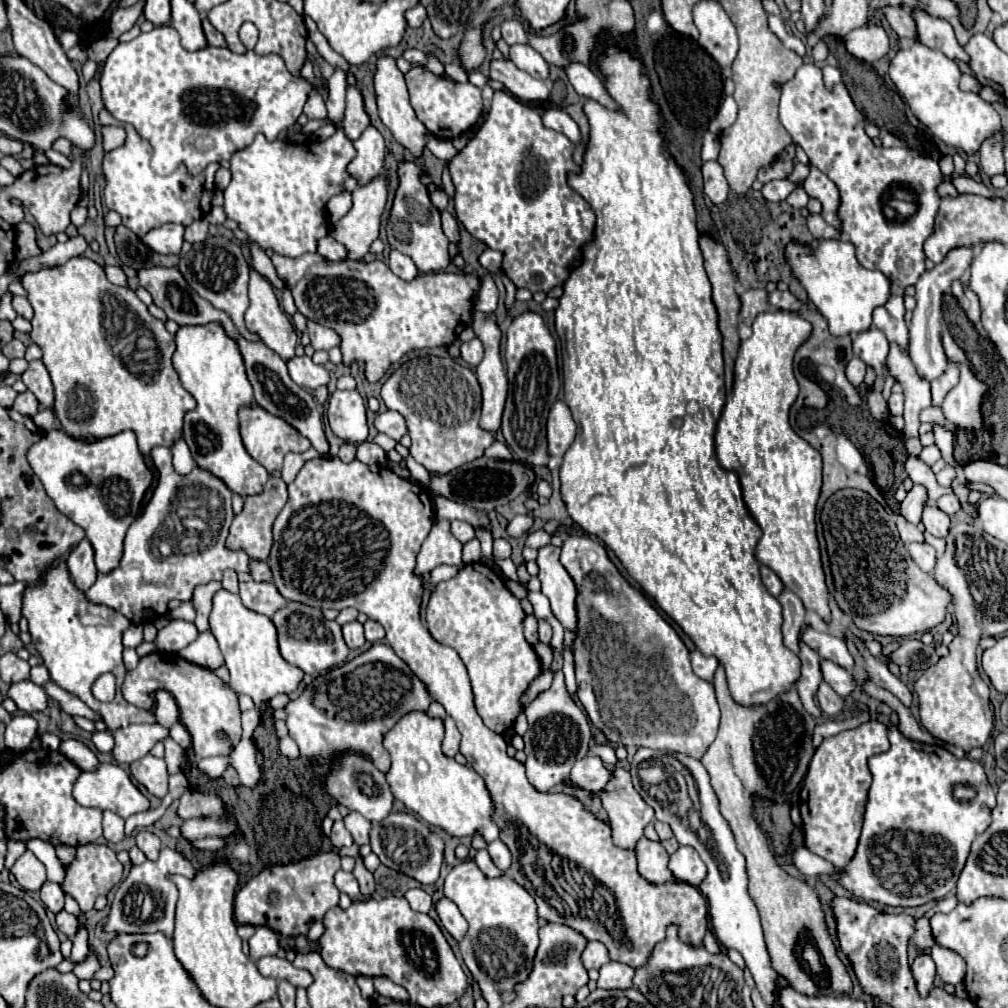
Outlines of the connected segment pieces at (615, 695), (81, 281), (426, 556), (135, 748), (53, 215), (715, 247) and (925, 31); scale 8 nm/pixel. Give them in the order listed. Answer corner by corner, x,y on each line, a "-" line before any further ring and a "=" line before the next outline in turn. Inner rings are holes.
569,535
560,562
572,576
578,594
578,632
572,650
578,700
592,726
612,744
662,748
700,758
716,736
720,710
714,686
692,672
688,648
676,630
640,590
628,584
595,536
=
84,256
70,258
62,266
28,272
20,282
34,308
30,338
44,354
42,362
54,384
54,408
62,428
70,432
70,436
86,436
92,440
130,428
138,436
142,454
148,454
154,446
172,446
182,434
184,412
194,408
194,398
184,390
178,372
172,366
174,336
164,328
164,322
148,314
146,304
138,300
134,290
118,288
108,282
104,268
-
104,294
110,296
110,304
104,304
102,308
=
436,520
428,538
418,554
418,564
414,568
416,576
424,576
440,564
462,564
462,544
450,534
448,520
=
130,724
114,732
114,750
112,756
118,764
130,764
146,756
152,746
168,738
168,730
160,724
=
82,160
72,162
70,170
64,170
64,168
54,166
54,164
34,166
34,168
26,170
22,176
18,176
18,180
8,190
14,198
18,198
22,202
22,206
26,210
30,210
30,214
36,218
40,230
46,236
58,234
58,232
66,230
66,226
70,224
70,210
78,204
78,198
80,198
80,170
82,170
=
700,236
700,248
702,248
702,254
704,254
704,268
706,268
706,274
708,274
710,284
712,284
712,300
714,300
716,310
718,310
718,324
720,324
720,332
722,332
722,338
724,338
722,346
724,346
724,364
726,364
726,384
728,384
728,390
732,390
730,384
734,382
734,362
736,362
736,354
738,354
738,348
740,348
740,336
738,336
740,298
734,290
736,274
730,266
726,248
722,244
712,242
708,236
=
920,8
910,10
914,22
916,22
916,40
928,48
940,50
950,60
962,60
968,62
968,56
964,48
956,42
954,30
946,20
932,18
928,12

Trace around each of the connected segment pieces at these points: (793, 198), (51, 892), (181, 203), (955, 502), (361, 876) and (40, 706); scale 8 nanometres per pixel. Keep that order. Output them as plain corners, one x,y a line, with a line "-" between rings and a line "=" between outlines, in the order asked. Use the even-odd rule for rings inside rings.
794,188
794,192
786,198
786,202
788,202
790,206
798,208
798,210
802,210
802,208
808,204
808,200
810,200
810,196
808,196
802,188
=
46,882
40,888
40,898
46,904
46,908
52,910
54,914
58,914
64,908
64,892
56,882
=
124,124
126,128
126,142
122,148
108,152
102,160
102,170
106,178
104,186
104,202
108,210
116,210
122,216
122,224
130,228
136,236
146,234
150,228
168,224
172,220
198,220
210,212
212,200
212,186
206,186
206,178
214,184
214,172
218,166
210,166
208,170
200,172
198,176
186,176
182,168
168,176
160,176
152,170
152,144
142,138
132,124
=
946,494
936,502
936,506
946,514
956,514
960,510
960,500
956,498
956,494
=
362,858
356,860
354,876
356,876
358,884
360,884
360,894
362,894
362,896
370,896
370,894
374,894
374,890
376,890
376,882
374,882
374,876
364,868
=
30,680
12,684
8,690
8,698
12,698
16,702
18,710
26,712
26,714
32,714
36,710
46,710
46,706
48,706
48,698
44,704
44,690

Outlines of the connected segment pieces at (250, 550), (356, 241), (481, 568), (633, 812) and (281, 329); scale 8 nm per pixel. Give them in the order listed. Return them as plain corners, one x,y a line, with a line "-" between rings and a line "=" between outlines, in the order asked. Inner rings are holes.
268,478
264,492
254,494
254,496
246,496
244,500
244,510
234,516
234,522
230,526
230,536
228,536
228,548
234,550
244,550
250,558
256,560
266,560
270,554
270,544
272,544
272,536
270,536
270,528
274,522
274,516
278,516
278,512
282,510
282,506
286,504
286,484
282,478
=
378,176
374,178
370,184
366,186
360,186
352,192
352,202
354,206
350,208
350,212
340,218
336,224
332,224
330,228
330,236
338,242
342,242
342,246
346,248
346,260
362,260
368,250
370,250
370,244
378,238
378,232
380,232
380,214
384,210
384,204
386,204
386,178
=
484,562
466,564
464,568
458,570
458,574
454,578
440,582
434,588
430,602
426,606
428,632
432,634
432,638
436,642
452,646
458,652
458,656
462,658
462,662
468,670
468,676
470,676
476,712
484,720
484,724
498,734
502,734
504,730
508,730
514,724
518,710
520,710
520,694
528,688
528,684
540,672
540,660
534,654
534,648
530,648
526,644
524,634
522,634
524,618
526,618
526,614
524,614
520,602
510,594
510,590
502,582
502,578
498,574
494,574
494,570
=
612,768
612,778
608,780
608,784
600,790
600,800
604,810
608,812
608,824
612,830
612,840
616,846
620,848
630,848
634,850
634,844
638,842
638,838
644,834
644,826
654,820
654,810
642,800
642,796
634,790
632,786
632,778
624,768
=
250,268
250,286
248,286
250,306
244,314
246,328
262,338
262,342
288,360
294,356
298,336
286,312
280,310
272,284
254,268

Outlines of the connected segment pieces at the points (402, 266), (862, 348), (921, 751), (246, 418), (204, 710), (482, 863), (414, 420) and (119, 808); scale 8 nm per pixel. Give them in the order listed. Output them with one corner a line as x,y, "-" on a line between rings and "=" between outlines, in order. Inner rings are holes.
394,248
390,250
388,266
390,266
390,270
392,270
396,276
400,276
402,280
412,280
412,278
418,274
418,268
416,268
416,264
412,262
412,258
406,256
406,254
402,254
402,252
398,252
398,250
394,250
=
870,326
868,330
864,332
858,332
854,338
852,338
852,350
858,358
862,358
866,364
874,366
876,368
876,382
874,382
874,388
878,388
878,392
882,390
882,384
884,384
884,358
888,356
888,340
884,336
882,330
=
896,728
888,732
888,738
892,744
890,750
868,760
874,782
868,792
862,836
856,856
846,866
846,876
838,882
862,900
874,900
884,906
922,906
930,900
944,898
956,888
972,842
990,826
996,792
988,784
980,762
970,758
958,760
942,746
908,740
=
252,404
248,408
240,408
238,416
240,416
240,434
242,434
242,440
244,440
244,446
246,446
248,454
256,462
260,462
268,472
280,470
282,468
282,458
288,452
306,452
310,448
310,440
306,440
296,428
292,428
280,416
272,416
270,412
266,412
258,404
=
152,652
148,656
142,656
134,670
126,672
126,678
122,682
122,696
136,708
152,710
158,690
166,690
174,696
182,724
192,736
192,750
198,758
228,754
230,748
240,740
242,726
236,694
234,690
226,688
212,670
190,664
178,654
=
478,850
478,852
476,852
476,856
474,856
474,862
476,862
476,864
478,864
478,868
480,868
486,876
490,876
490,878
494,878
494,876
500,876
500,874
502,874
502,870
498,870
498,868
494,866
494,862
490,860
488,850
=
424,356
404,362
384,382
382,400
388,410
396,410
404,416
408,436
412,438
412,458
434,474
448,474
480,458
494,442
494,434
478,426
482,398
474,372
450,358
=
100,764
96,772
82,770
82,774
74,786
74,798
82,806
110,810
122,818
128,818
128,816
138,814
138,812
146,812
150,808
148,798
132,784
130,776
118,764

